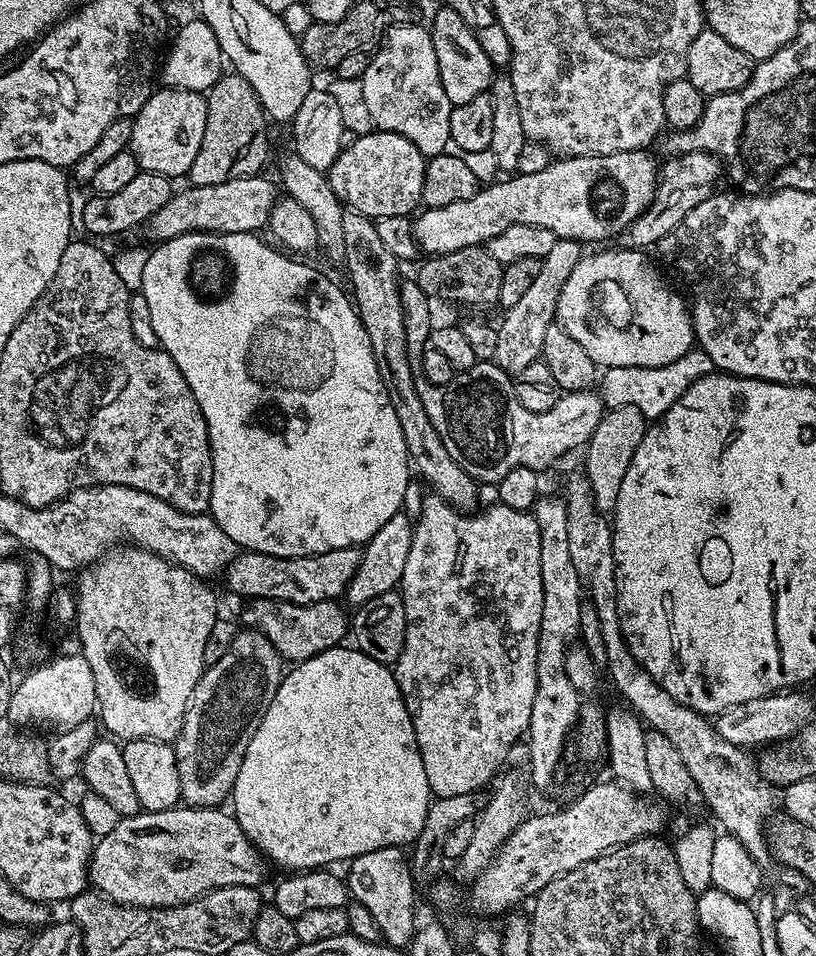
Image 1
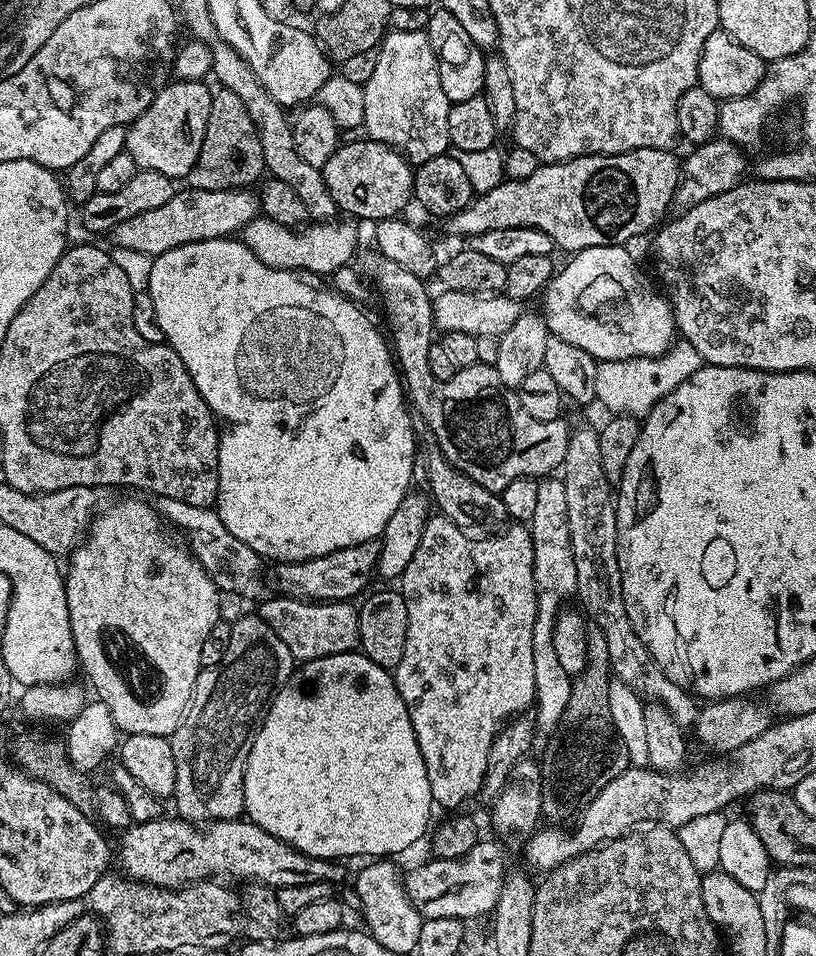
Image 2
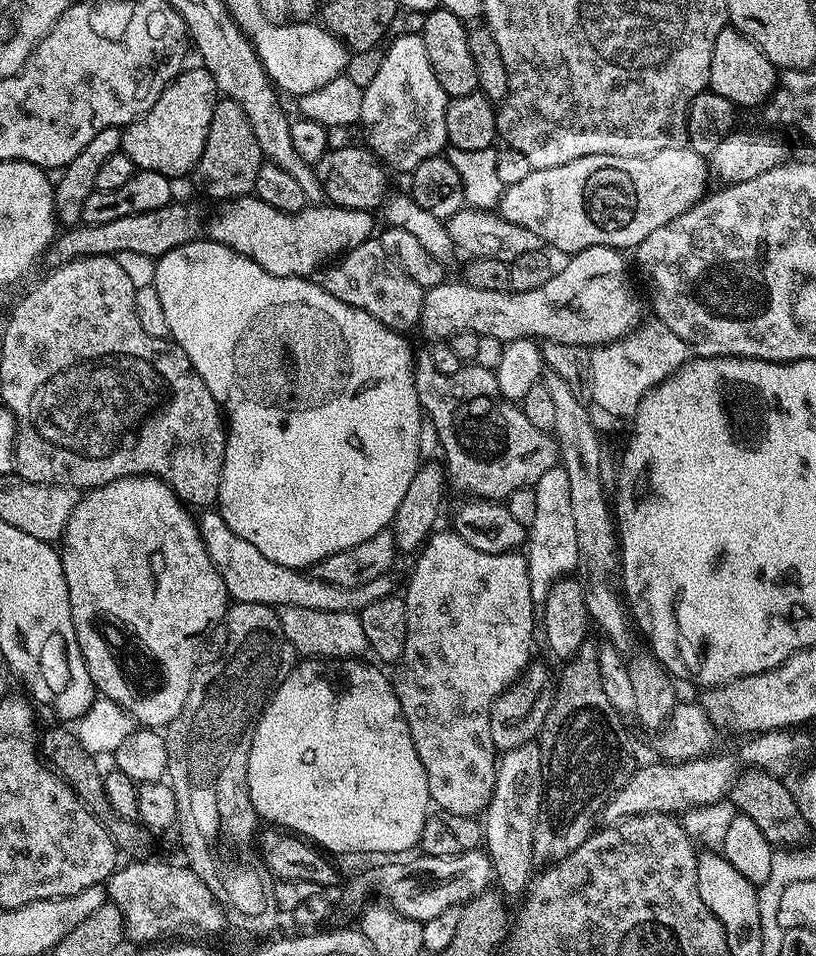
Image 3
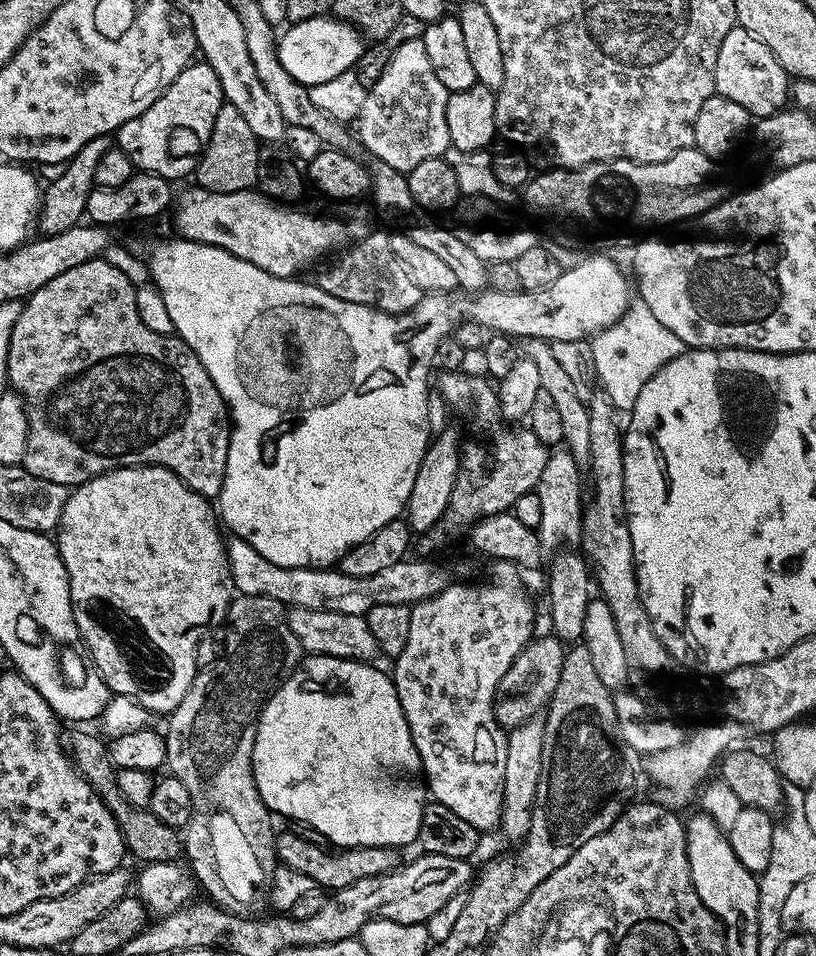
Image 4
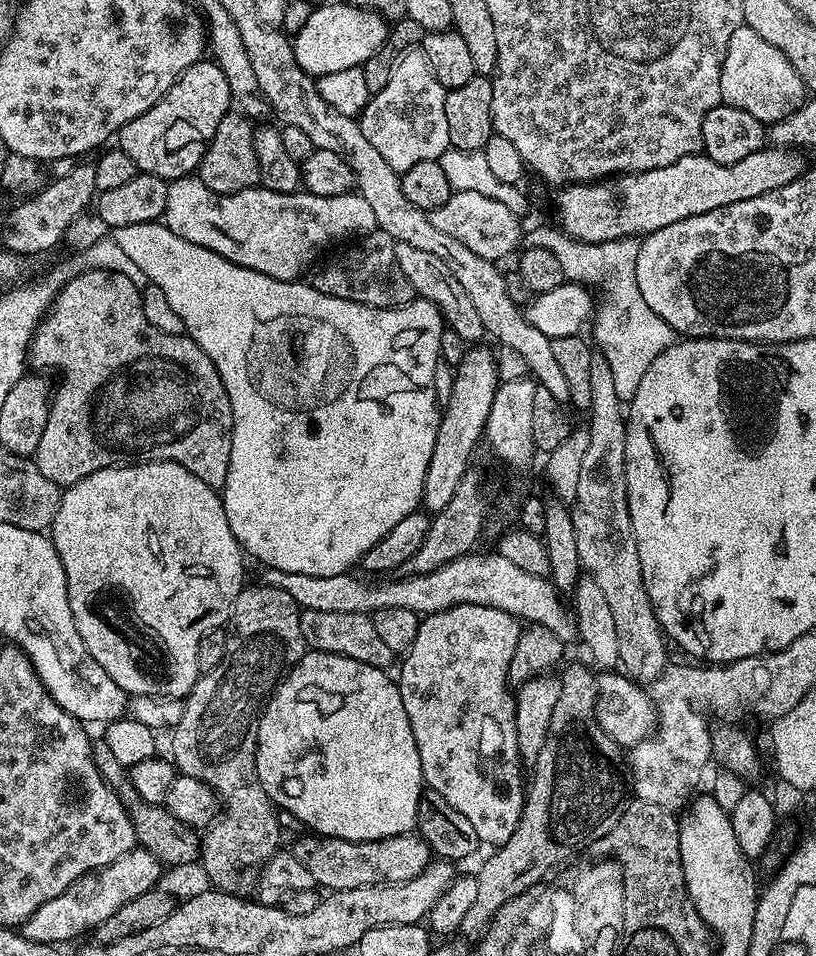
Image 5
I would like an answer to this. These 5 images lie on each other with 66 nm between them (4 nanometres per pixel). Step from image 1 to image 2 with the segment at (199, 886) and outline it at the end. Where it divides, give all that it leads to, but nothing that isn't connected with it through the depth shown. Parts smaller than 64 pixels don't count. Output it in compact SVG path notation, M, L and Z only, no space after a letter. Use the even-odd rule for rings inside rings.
M162 814L156 820L133 823L123 829L119 871L129 880L173 890L183 888L189 882L224 878L220 876L267 884L277 890L286 886L336 882L340 876L339 863L302 854L289 844L266 834L247 818L214 820L203 826L191 820L175 819Z

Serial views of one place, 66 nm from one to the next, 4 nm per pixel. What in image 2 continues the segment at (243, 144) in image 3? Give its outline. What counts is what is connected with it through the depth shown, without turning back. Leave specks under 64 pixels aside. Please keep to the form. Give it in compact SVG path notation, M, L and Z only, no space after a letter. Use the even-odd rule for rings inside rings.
M217 87L210 102L210 118L206 118L202 150L198 150L198 158L186 178L187 187L198 190L247 188L255 185L265 172L262 142L258 142L254 118L250 118L245 103L234 94L234 90Z

